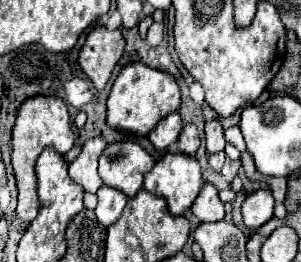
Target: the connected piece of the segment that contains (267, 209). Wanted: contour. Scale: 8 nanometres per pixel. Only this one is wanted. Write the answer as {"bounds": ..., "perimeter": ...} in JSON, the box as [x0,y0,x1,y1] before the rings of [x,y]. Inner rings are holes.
{"bounds":[242,188,274,230],"perimeter":[[[262,188],[262,190],[248,194],[244,204],[242,204],[242,216],[244,216],[244,224],[250,230],[256,230],[262,224],[266,224],[274,216],[274,196],[272,196],[272,192]]]}

